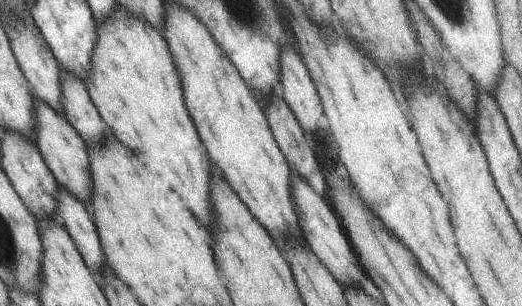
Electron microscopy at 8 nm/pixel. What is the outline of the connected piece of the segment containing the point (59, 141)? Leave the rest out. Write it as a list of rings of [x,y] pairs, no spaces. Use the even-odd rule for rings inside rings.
[[[34,98],[35,103],[35,124],[33,133],[34,143],[42,154],[48,169],[54,174],[58,185],[72,192],[86,207],[89,207],[91,198],[91,173],[89,172],[89,159],[87,145],[74,129],[73,125],[52,106],[46,105],[42,100]]]

